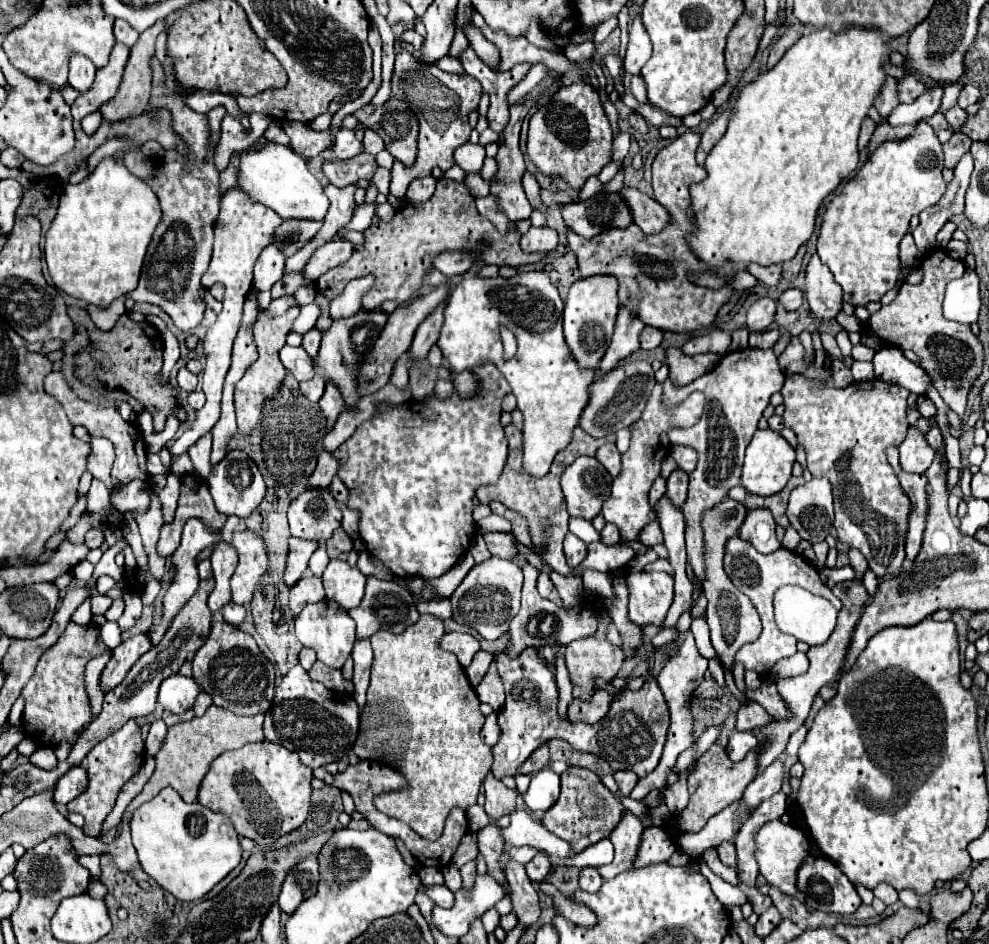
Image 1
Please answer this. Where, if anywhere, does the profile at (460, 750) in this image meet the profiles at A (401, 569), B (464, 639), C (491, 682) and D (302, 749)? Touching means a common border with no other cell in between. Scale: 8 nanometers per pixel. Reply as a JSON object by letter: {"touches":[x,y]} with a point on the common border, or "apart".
{"A":"apart","B":{"touches":[450,651]},"C":{"touches":[477,695]},"D":{"touches":[359,729]}}

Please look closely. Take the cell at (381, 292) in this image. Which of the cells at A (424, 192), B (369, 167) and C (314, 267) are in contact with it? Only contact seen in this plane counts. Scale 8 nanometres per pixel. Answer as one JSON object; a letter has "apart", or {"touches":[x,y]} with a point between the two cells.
{"A":{"touches":[428,198]},"B":"apart","C":{"touches":[338,264]}}

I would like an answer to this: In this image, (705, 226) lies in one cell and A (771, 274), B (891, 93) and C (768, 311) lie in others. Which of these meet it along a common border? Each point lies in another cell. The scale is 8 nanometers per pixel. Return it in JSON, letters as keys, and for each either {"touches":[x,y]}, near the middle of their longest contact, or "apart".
{"A":{"touches":[761,263]},"B":{"touches":[880,91]},"C":"apart"}

